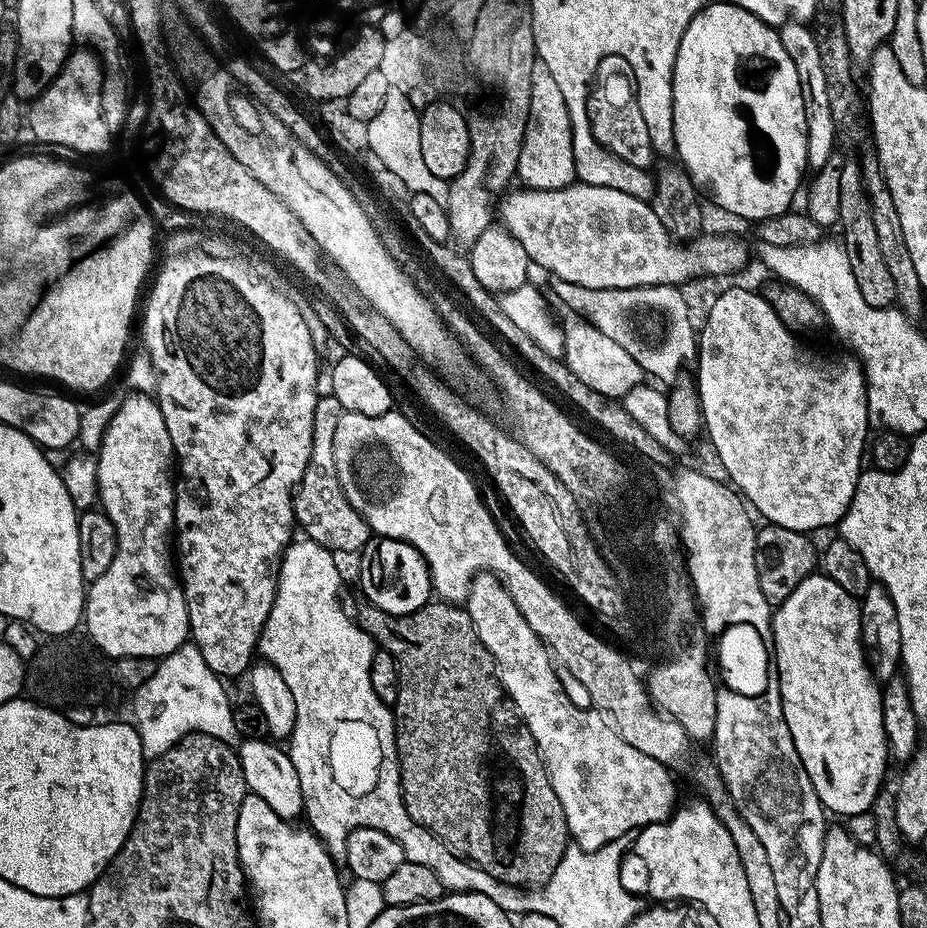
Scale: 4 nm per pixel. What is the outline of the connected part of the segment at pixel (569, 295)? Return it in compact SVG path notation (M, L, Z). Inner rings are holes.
M552 276L550 282L553 294L561 300L565 309L574 310L584 320L591 321L602 334L618 342L637 360L638 366L649 377L653 376L653 381L661 380L656 381L661 385L675 385L681 375L680 367L697 355L698 332L694 324L692 328L692 320L688 317L688 304L680 293L683 291L675 284L655 284L641 288L591 288L574 286L574 282L566 282L557 276ZM639 308L649 308L664 319L664 337L657 344L647 344L646 341L640 340L639 334L636 333L636 328L632 325L632 315Z

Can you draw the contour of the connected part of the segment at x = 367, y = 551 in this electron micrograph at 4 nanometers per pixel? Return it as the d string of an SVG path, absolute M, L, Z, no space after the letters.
M376 536L364 545L358 559L360 559L360 588L364 591L363 599L367 603L401 618L411 617L420 607L429 603L433 595L432 579L424 555L406 541Z

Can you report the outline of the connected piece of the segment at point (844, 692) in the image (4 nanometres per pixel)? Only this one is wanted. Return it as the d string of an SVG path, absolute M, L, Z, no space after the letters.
M811 574L802 578L798 586L786 597L781 604L775 605L772 614L772 654L778 670L778 686L782 694L782 714L786 718L786 726L790 726L790 738L794 738L794 750L798 750L798 758L802 758L802 766L806 766L806 774L810 774L810 782L814 782L814 790L818 794L820 803L829 813L841 818L854 814L872 811L874 798L885 787L884 771L890 765L886 730L882 726L882 688L872 669L868 666L868 658L864 651L864 639L860 637L860 602L852 596L838 582L823 574Z

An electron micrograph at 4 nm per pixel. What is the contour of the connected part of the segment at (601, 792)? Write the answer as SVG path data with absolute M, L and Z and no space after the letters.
M481 572L473 578L472 585L468 588L467 603L480 607L472 606L467 609L474 622L474 630L478 630L482 646L486 646L486 650L494 658L500 685L511 698L516 713L524 719L524 724L534 738L536 749L544 759L544 769L548 771L554 794L558 794L558 802L562 802L568 834L575 846L584 852L596 851L614 842L626 831L642 829L648 824L659 824L661 820L667 820L677 803L676 788L672 785L673 773L662 762L650 758L650 754L634 750L630 742L619 736L603 712L588 706L579 708L568 697L563 682L556 677L557 665L549 653L548 645L538 634L534 634L534 630L530 630L530 622L522 618L518 606L512 603L510 594L504 591L503 582L490 572Z

